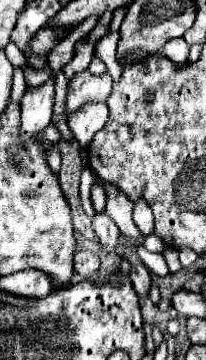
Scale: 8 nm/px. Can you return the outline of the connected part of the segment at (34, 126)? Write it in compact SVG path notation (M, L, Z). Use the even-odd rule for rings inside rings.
M52 73L52 79L46 85L28 89L24 93L20 101L20 107L22 107L20 137L22 139L42 133L44 127L50 123L52 107L54 107L54 81L56 81L56 73Z

